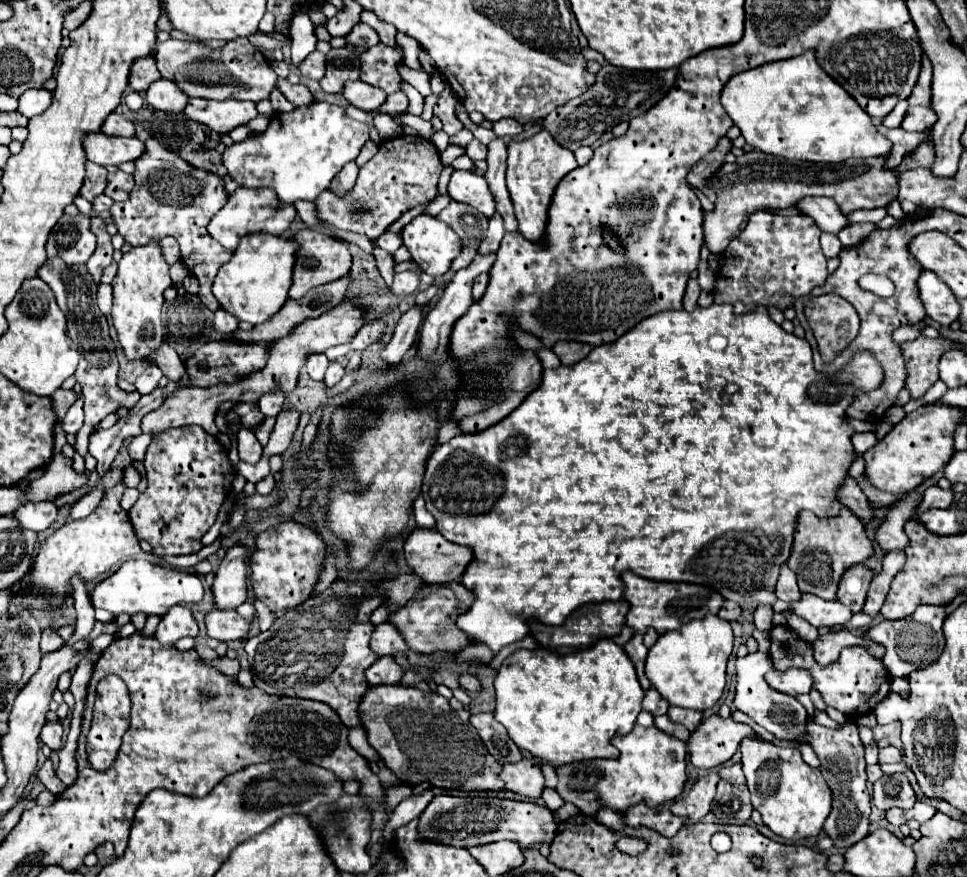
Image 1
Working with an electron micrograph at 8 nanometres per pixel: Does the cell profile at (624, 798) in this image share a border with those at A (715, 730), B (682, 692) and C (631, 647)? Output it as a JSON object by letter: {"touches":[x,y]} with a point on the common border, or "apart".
{"A":{"touches":[686,748]},"B":"apart","C":"apart"}

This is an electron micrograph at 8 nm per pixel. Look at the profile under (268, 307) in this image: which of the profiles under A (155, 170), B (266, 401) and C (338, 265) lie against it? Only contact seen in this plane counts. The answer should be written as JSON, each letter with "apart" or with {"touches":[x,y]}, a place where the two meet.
{"A":{"touches":[214,280]},"B":"apart","C":{"touches":[293,264]}}

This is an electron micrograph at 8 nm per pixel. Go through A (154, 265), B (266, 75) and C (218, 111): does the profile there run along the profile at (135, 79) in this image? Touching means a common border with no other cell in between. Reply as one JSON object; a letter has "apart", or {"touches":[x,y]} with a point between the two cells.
{"A":"apart","B":{"touches":[156,67]},"C":"apart"}

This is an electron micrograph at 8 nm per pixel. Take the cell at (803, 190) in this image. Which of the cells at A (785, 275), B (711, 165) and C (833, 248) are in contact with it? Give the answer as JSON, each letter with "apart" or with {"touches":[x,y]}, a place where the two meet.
{"A":{"touches":[741,229]},"B":{"touches":[713,173]},"C":"apart"}

